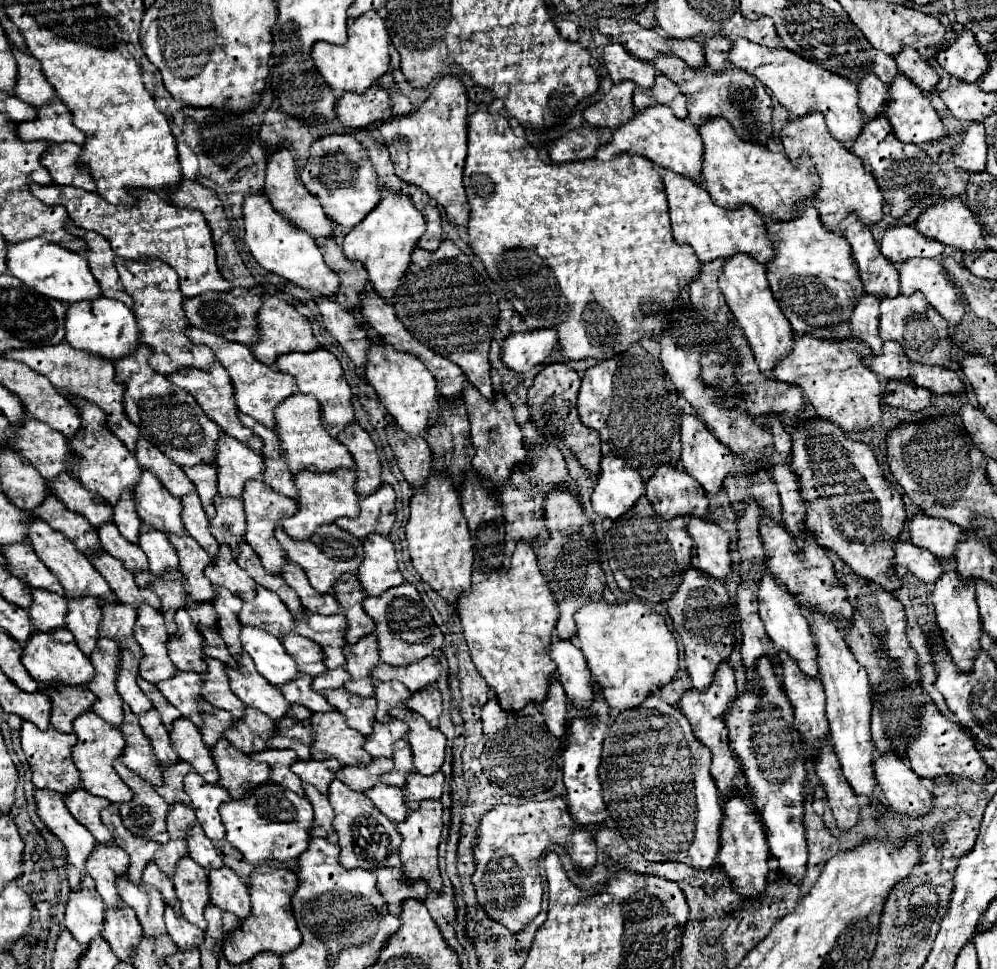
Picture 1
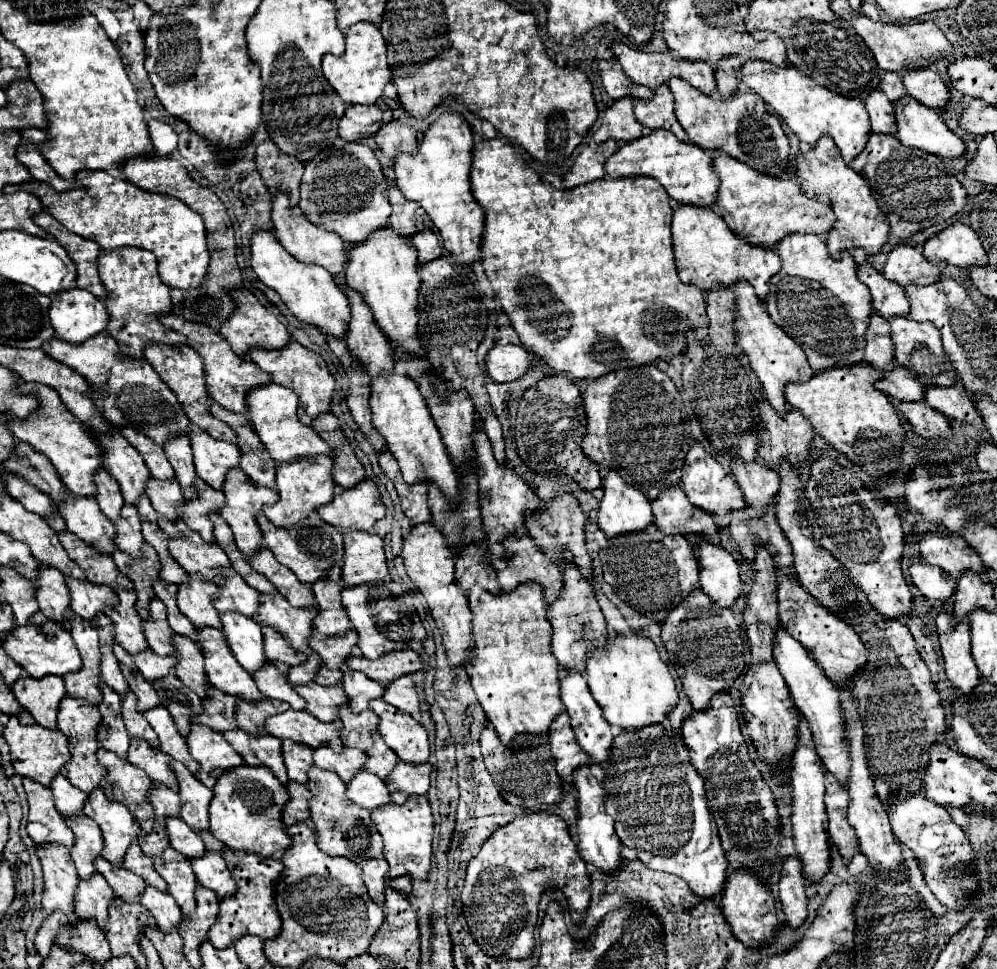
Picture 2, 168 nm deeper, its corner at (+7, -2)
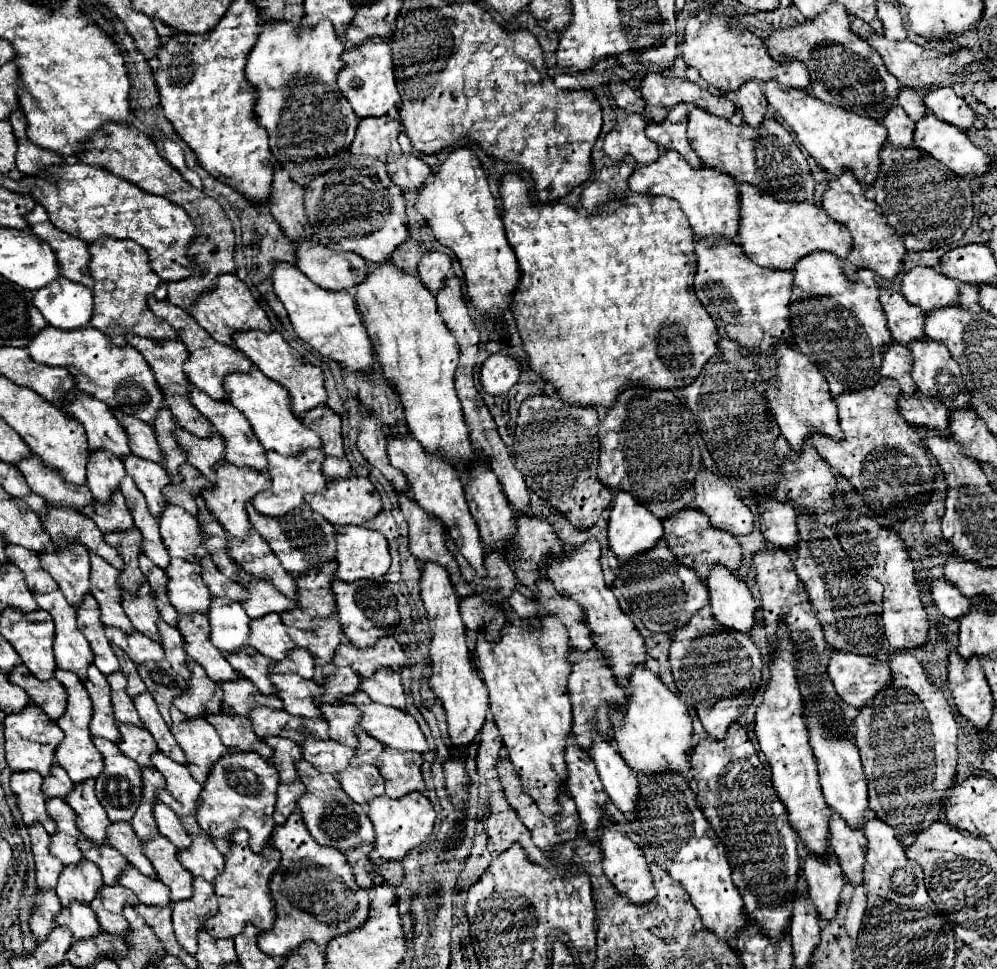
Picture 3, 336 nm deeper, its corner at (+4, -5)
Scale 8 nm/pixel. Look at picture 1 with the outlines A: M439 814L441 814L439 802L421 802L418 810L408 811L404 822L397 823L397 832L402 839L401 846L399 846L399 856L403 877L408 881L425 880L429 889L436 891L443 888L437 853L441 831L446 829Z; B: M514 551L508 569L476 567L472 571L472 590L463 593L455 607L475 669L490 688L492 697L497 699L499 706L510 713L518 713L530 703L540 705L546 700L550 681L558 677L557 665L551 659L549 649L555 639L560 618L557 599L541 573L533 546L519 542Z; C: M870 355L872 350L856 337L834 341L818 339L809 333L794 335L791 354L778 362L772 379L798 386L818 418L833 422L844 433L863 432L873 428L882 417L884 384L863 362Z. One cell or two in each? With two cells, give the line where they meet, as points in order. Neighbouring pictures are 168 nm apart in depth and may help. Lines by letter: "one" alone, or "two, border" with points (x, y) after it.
A: one
B: one
C: one

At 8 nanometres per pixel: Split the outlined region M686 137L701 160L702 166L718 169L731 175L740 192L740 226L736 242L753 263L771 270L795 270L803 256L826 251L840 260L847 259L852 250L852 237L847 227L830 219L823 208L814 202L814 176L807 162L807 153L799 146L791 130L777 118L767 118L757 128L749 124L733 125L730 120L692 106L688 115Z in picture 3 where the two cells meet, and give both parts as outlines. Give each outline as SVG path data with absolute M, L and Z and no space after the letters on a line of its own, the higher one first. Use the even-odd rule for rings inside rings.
M692 106L686 137L702 166L723 171L738 184L758 187L782 202L814 202L816 181L807 162L807 153L781 120L767 118L757 128L747 123L733 125L730 120Z
M738 184L740 192L740 226L736 242L753 263L771 270L795 270L803 256L826 251L840 260L852 250L852 237L847 227L830 219L815 202L782 202L758 187Z

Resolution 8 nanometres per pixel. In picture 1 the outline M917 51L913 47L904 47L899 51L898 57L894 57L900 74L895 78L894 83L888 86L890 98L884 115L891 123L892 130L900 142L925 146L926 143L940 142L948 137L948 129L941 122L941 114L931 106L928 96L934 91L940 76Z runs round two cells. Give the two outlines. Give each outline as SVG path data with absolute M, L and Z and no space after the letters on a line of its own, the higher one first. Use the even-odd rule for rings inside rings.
M904 47L899 51L898 57L894 57L894 59L899 72L909 78L924 93L929 94L934 91L940 76L929 62L919 56L917 51L913 47Z
M900 73L888 88L890 98L884 115L891 123L892 130L900 142L925 146L926 143L940 142L948 137L948 129L941 122L941 114L931 106L928 94L915 86L909 78Z

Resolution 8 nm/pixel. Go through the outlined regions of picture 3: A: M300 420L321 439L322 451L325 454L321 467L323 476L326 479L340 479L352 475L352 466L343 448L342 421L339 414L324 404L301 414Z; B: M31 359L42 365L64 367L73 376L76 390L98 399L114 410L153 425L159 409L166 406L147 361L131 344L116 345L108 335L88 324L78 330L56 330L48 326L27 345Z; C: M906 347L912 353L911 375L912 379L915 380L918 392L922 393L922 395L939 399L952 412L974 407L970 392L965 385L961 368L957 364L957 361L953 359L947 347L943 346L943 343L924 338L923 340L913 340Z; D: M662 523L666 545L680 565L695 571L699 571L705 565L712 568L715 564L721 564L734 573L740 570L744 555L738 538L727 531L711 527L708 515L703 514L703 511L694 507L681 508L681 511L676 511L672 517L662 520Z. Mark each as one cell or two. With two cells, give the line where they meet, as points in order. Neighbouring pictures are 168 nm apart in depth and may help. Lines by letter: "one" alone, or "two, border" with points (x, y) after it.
A: one
B: one
C: one
D: one

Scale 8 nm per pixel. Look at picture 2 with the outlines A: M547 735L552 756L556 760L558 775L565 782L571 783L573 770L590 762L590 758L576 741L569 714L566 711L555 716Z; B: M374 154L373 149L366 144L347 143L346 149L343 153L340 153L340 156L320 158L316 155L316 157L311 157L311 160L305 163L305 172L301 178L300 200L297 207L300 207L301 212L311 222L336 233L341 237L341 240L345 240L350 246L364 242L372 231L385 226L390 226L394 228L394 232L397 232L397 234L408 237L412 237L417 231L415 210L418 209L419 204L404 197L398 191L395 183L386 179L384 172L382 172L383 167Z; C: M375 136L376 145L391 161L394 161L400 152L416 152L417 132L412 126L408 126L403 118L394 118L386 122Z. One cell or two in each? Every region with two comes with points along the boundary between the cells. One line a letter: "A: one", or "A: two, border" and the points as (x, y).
A: one
B: two, border (387, 179), (385, 186), (391, 208), (387, 220), (389, 225)
C: one

